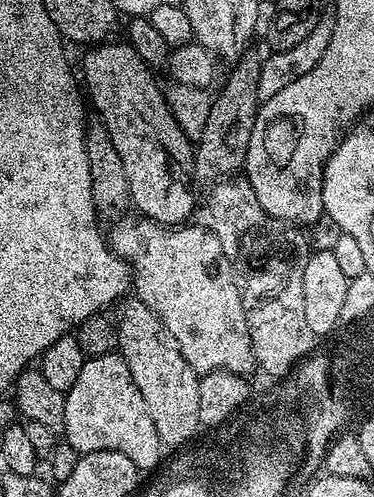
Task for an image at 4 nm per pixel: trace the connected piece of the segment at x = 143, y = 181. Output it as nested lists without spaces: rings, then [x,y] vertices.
[[[104,42],[98,46],[92,47],[91,52],[83,60],[83,76],[81,72],[81,80],[85,85],[86,95],[89,97],[89,104],[96,108],[98,119],[102,120],[103,124],[109,130],[109,138],[113,138],[113,146],[117,146],[117,154],[121,154],[121,163],[125,165],[125,178],[129,178],[129,190],[131,191],[132,205],[137,209],[140,208],[142,215],[148,220],[154,220],[159,226],[179,226],[184,222],[192,219],[191,211],[195,208],[195,188],[193,177],[195,175],[195,154],[193,151],[192,141],[187,139],[187,135],[181,130],[181,126],[173,118],[173,114],[167,105],[167,97],[164,89],[159,89],[159,84],[155,81],[152,65],[147,64],[141,58],[141,54],[137,54],[137,50],[133,50],[133,46],[126,42],[120,44],[111,44],[112,42]]]

